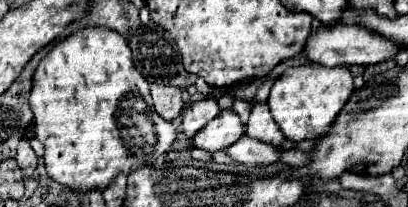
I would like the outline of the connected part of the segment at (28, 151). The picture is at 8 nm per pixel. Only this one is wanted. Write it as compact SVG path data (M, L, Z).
M21 139L19 145L17 145L17 163L19 167L23 169L23 175L25 177L33 177L35 175L35 169L37 169L37 155L35 151L31 149L29 141L27 139Z

